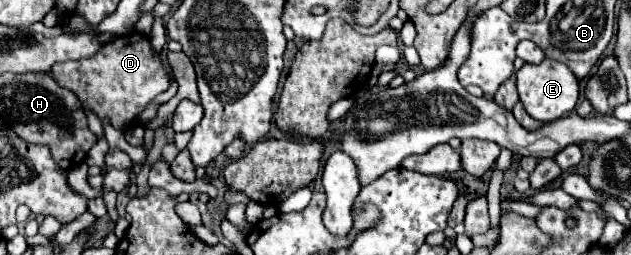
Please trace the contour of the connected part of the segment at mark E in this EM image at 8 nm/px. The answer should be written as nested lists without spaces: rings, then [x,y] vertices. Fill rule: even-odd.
[[[521,41],[517,45],[517,57],[521,57],[525,61],[525,65],[517,71],[519,99],[525,107],[525,111],[533,119],[549,123],[549,121],[555,121],[575,109],[577,99],[579,99],[579,81],[575,77],[575,73],[565,63],[545,59],[543,49],[531,41]],[[529,63],[539,63],[539,65],[529,65]]]

